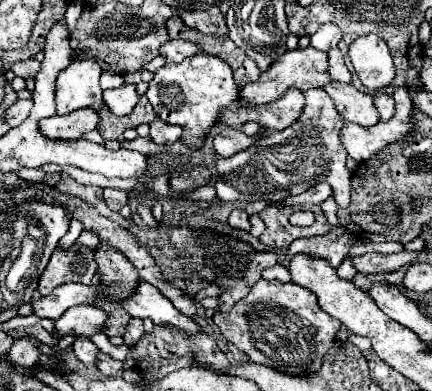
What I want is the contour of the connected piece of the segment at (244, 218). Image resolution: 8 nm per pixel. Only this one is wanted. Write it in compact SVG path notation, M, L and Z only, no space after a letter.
M234 209L228 217L228 223L232 227L240 227L240 229L250 229L250 223L248 223L248 213L244 213L244 209Z

